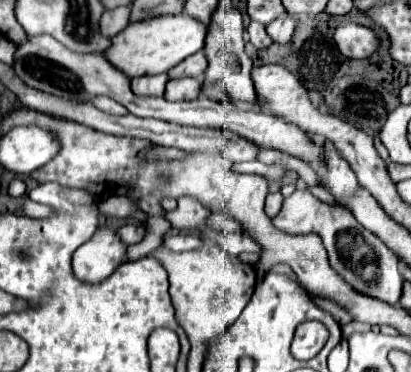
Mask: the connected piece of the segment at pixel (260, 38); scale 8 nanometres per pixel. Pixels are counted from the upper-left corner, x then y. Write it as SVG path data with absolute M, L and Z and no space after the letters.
M250 22L250 26L246 28L248 32L248 40L250 44L256 48L256 50L262 50L262 48L268 48L272 44L270 36L266 34L264 30L264 24L258 24L258 22Z

